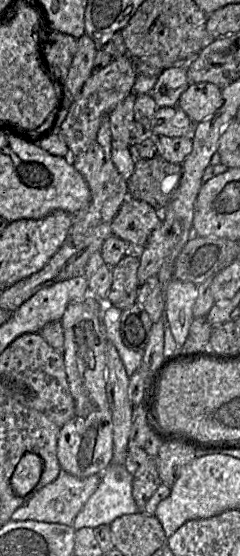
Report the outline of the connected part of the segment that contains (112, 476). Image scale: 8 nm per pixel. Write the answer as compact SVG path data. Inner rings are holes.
M111 463L100 475L100 484L73 521L72 527L96 528L116 518L139 513L132 494L134 476L122 463Z

